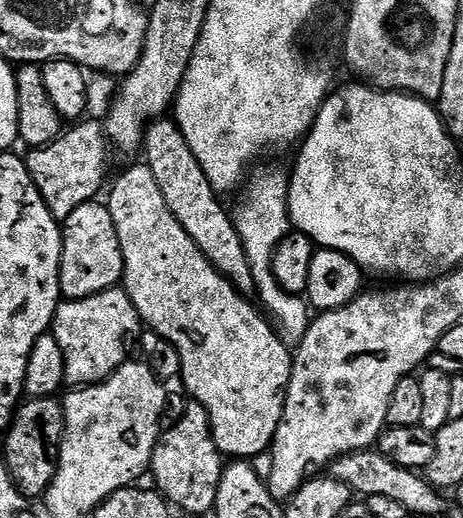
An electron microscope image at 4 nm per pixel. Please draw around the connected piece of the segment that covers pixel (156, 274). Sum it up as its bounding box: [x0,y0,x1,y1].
[108,163,294,459]

